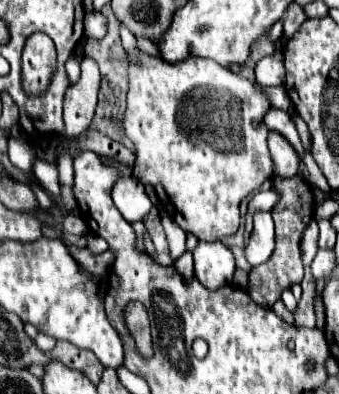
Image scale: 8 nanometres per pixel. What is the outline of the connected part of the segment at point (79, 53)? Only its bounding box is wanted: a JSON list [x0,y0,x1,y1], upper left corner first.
[65,43,83,85]

